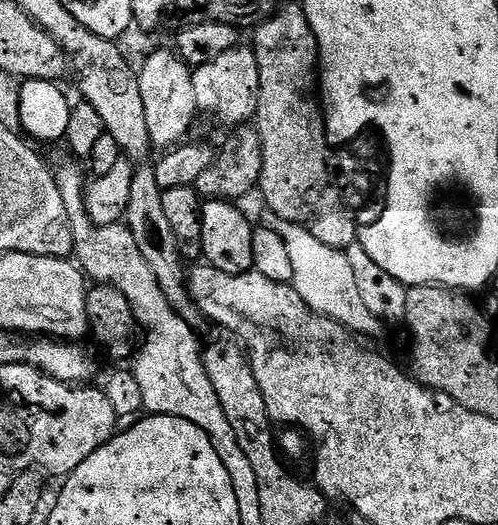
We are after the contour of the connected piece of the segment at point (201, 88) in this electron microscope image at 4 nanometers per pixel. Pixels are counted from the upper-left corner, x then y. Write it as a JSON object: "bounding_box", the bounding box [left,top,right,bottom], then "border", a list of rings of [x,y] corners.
{"bounding_box":[193,45,259,125],"border":[[[240,45],[194,68],[193,93],[197,97],[199,111],[208,111],[213,118],[223,123],[243,125],[254,120],[259,104],[259,74],[254,50],[250,46]]]}

